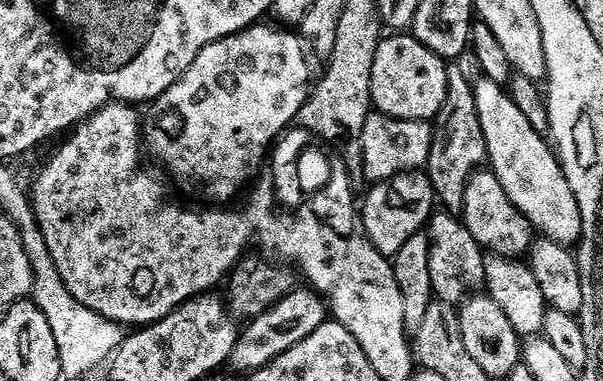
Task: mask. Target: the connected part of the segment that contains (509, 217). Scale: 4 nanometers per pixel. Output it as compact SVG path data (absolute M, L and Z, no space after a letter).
M480 169L470 178L466 186L466 196L462 202L460 218L465 223L468 233L476 237L483 252L500 255L507 259L517 260L530 247L532 228L526 216L512 205L500 181L490 169Z

